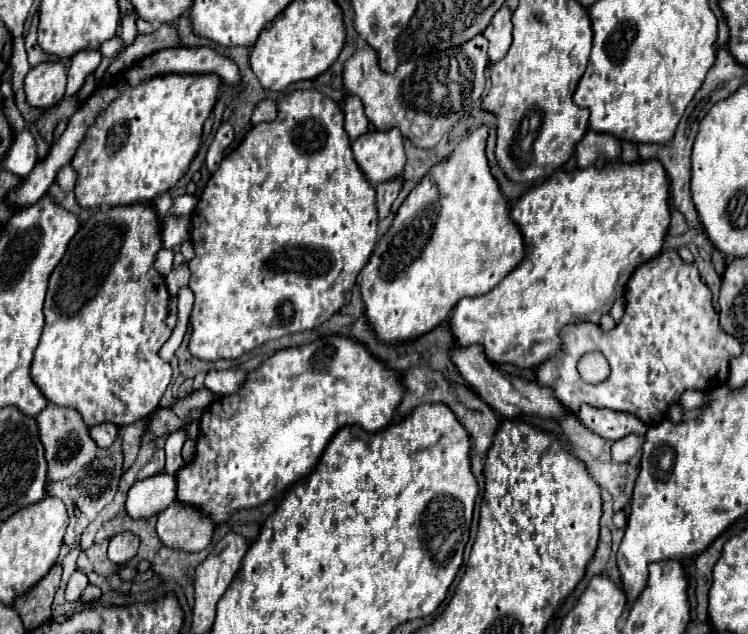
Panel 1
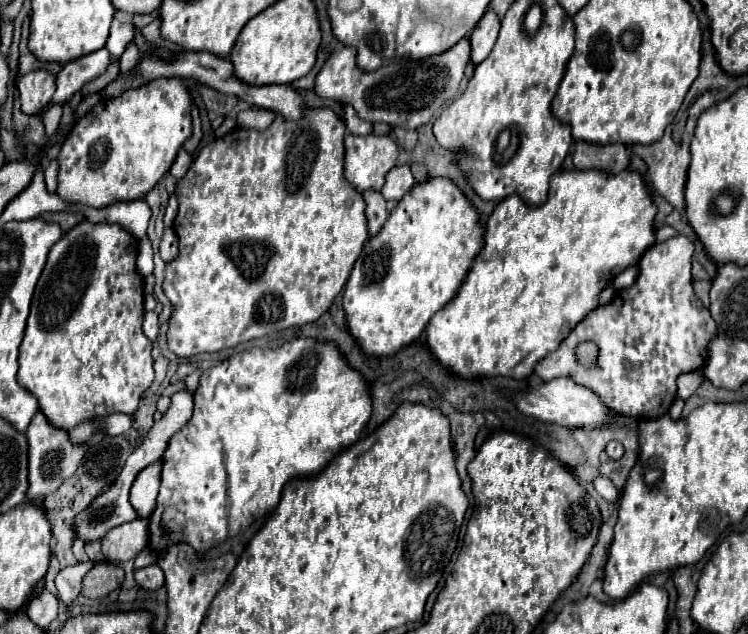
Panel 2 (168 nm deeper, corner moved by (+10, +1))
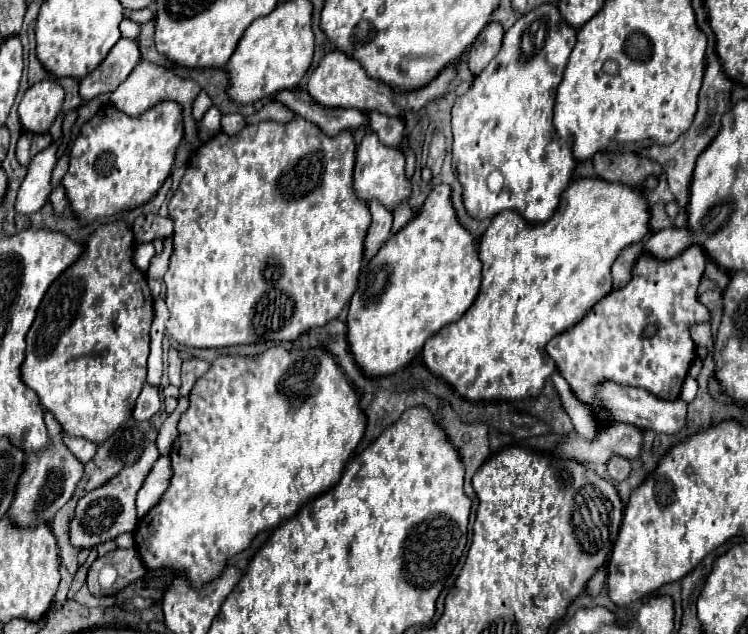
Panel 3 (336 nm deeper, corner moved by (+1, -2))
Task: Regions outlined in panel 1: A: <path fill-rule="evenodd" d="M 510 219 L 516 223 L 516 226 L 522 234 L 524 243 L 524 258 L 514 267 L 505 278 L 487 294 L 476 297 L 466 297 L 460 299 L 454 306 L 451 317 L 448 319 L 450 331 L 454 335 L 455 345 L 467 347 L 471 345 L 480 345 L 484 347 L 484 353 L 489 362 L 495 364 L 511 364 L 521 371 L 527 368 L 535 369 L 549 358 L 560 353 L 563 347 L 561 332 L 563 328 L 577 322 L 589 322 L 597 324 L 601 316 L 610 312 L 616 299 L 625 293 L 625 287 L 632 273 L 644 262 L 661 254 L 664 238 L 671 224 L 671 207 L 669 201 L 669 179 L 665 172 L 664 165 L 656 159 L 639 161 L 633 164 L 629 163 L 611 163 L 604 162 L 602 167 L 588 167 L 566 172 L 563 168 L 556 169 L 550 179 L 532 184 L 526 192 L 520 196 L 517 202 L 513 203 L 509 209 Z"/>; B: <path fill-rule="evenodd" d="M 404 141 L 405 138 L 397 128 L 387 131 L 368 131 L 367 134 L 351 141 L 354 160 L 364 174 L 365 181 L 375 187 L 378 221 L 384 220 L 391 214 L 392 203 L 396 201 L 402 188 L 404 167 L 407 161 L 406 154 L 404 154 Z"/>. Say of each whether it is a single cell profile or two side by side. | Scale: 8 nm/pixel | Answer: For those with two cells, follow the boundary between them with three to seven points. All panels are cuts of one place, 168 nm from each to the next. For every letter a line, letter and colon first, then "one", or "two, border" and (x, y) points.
A: one
B: two, border (402, 177), (382, 181), (375, 187)

